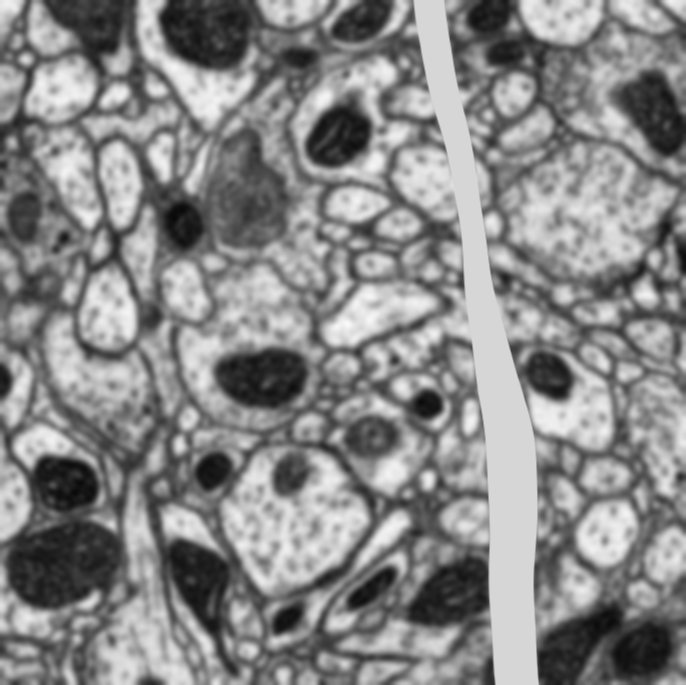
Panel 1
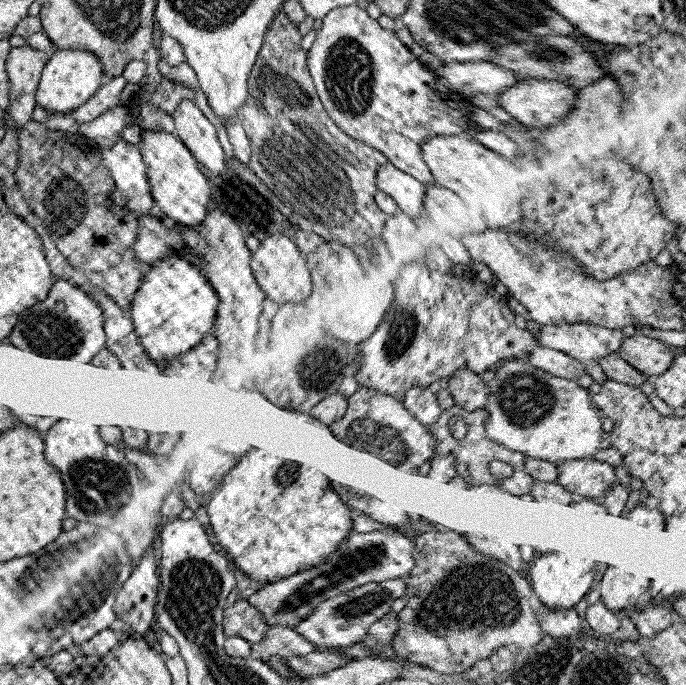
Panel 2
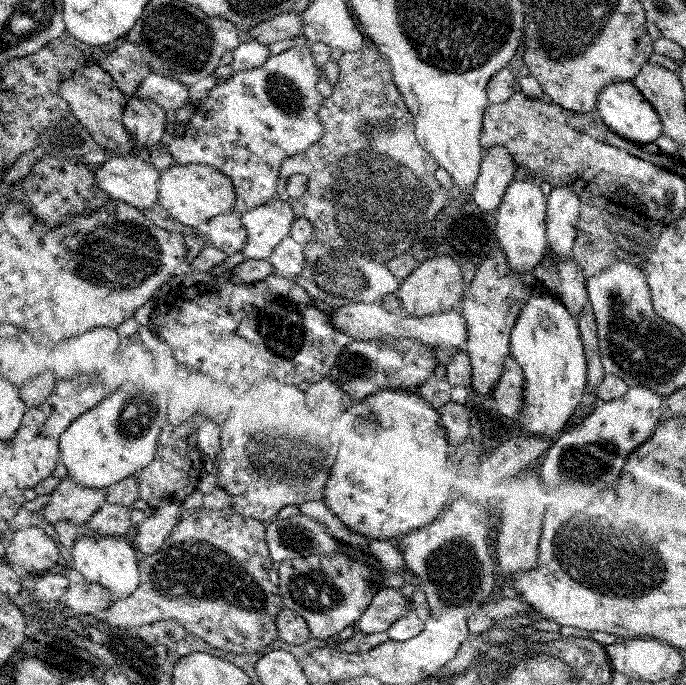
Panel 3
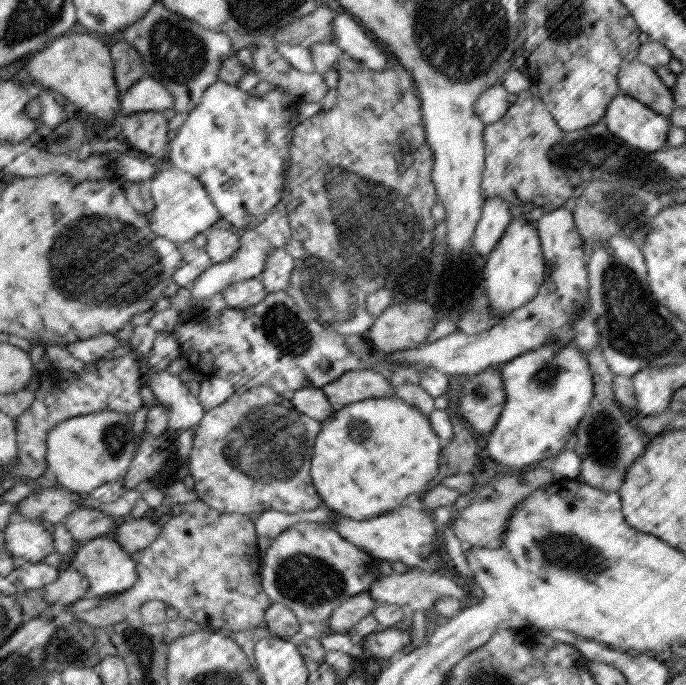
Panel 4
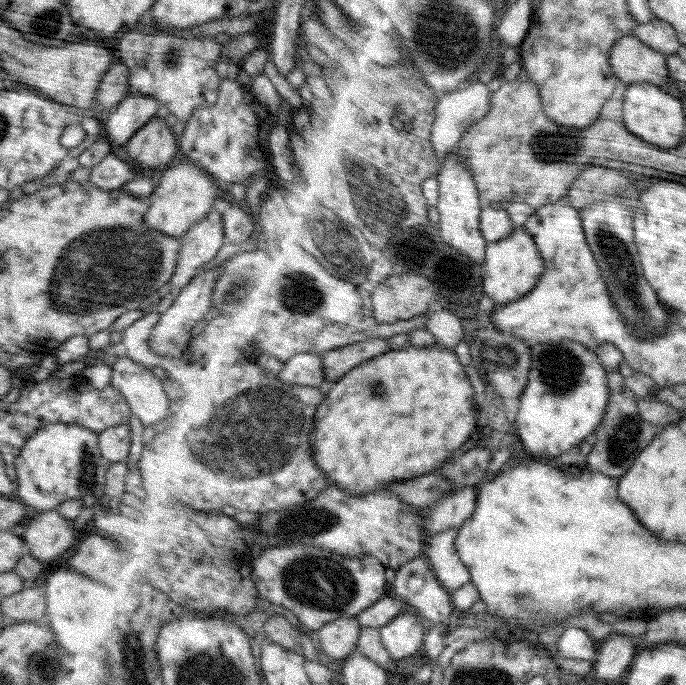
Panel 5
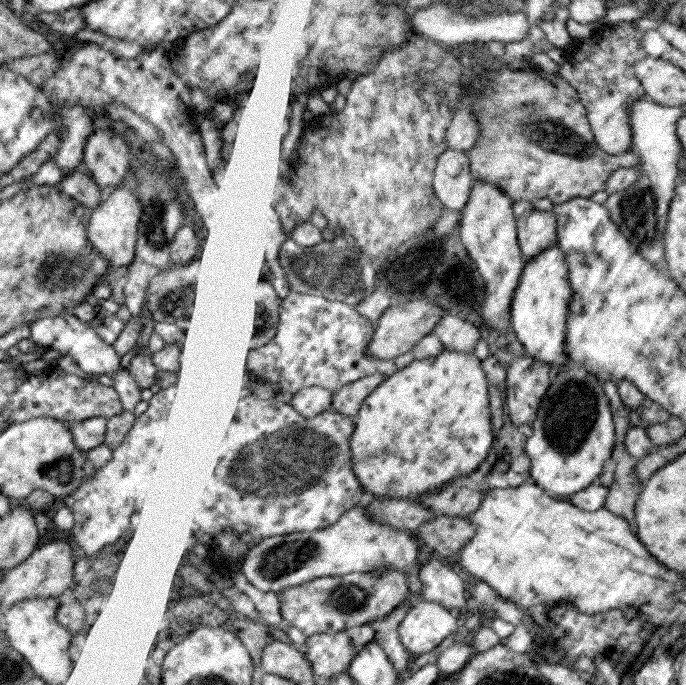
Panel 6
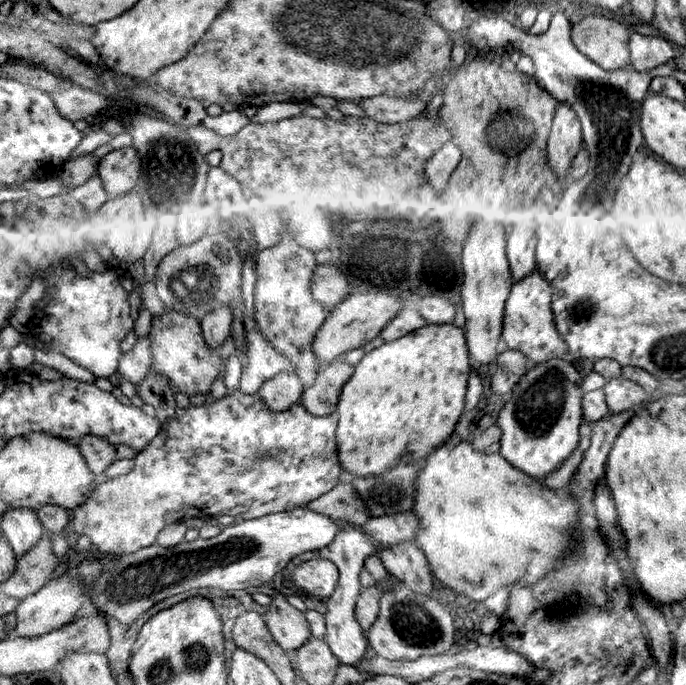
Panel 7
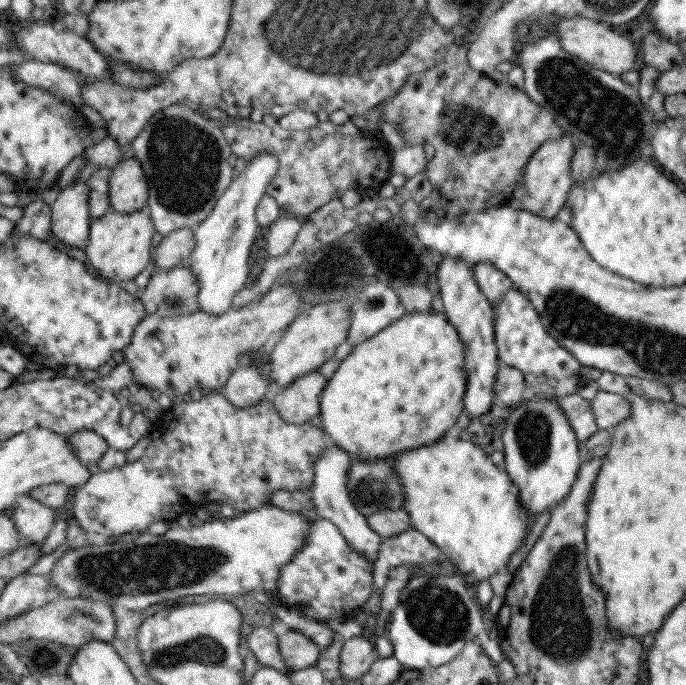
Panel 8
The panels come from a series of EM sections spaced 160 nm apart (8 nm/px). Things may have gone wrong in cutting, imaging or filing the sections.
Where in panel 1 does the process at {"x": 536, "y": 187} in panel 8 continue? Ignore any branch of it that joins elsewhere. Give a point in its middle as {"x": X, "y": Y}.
{"x": 82, "y": 2}

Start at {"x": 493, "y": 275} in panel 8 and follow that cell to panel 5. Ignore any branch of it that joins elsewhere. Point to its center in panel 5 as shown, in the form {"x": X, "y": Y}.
{"x": 495, "y": 222}

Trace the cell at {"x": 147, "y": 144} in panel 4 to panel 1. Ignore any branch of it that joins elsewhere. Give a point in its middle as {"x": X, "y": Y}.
{"x": 512, "y": 92}

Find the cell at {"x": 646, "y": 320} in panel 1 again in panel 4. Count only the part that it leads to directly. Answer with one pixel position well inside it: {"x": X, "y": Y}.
{"x": 6, "y": 368}

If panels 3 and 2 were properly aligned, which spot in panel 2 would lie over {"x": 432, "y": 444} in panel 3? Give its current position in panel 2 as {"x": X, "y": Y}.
{"x": 225, "y": 476}

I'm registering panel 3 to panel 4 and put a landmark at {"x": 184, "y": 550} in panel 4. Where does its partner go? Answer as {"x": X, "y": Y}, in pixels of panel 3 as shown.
{"x": 185, "y": 561}

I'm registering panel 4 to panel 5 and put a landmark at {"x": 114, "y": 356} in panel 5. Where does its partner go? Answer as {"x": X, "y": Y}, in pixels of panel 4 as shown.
{"x": 118, "y": 352}

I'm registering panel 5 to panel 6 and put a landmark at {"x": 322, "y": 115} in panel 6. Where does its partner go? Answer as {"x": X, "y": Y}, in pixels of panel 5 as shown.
{"x": 305, "y": 112}

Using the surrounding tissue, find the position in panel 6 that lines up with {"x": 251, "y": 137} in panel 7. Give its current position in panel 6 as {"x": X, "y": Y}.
{"x": 287, "y": 160}

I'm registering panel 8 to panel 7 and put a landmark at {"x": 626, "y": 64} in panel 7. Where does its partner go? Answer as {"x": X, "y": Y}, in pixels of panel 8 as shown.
{"x": 636, "y": 78}

